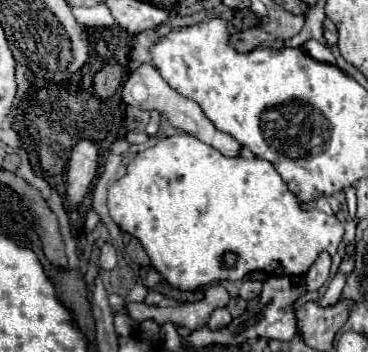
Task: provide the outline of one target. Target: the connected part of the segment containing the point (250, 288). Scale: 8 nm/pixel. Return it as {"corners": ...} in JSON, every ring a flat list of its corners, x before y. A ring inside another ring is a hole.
{"corners":[[244,281,242,287,240,287,240,297,248,301,248,299,258,297,260,291,262,291,262,283,260,281]]}

